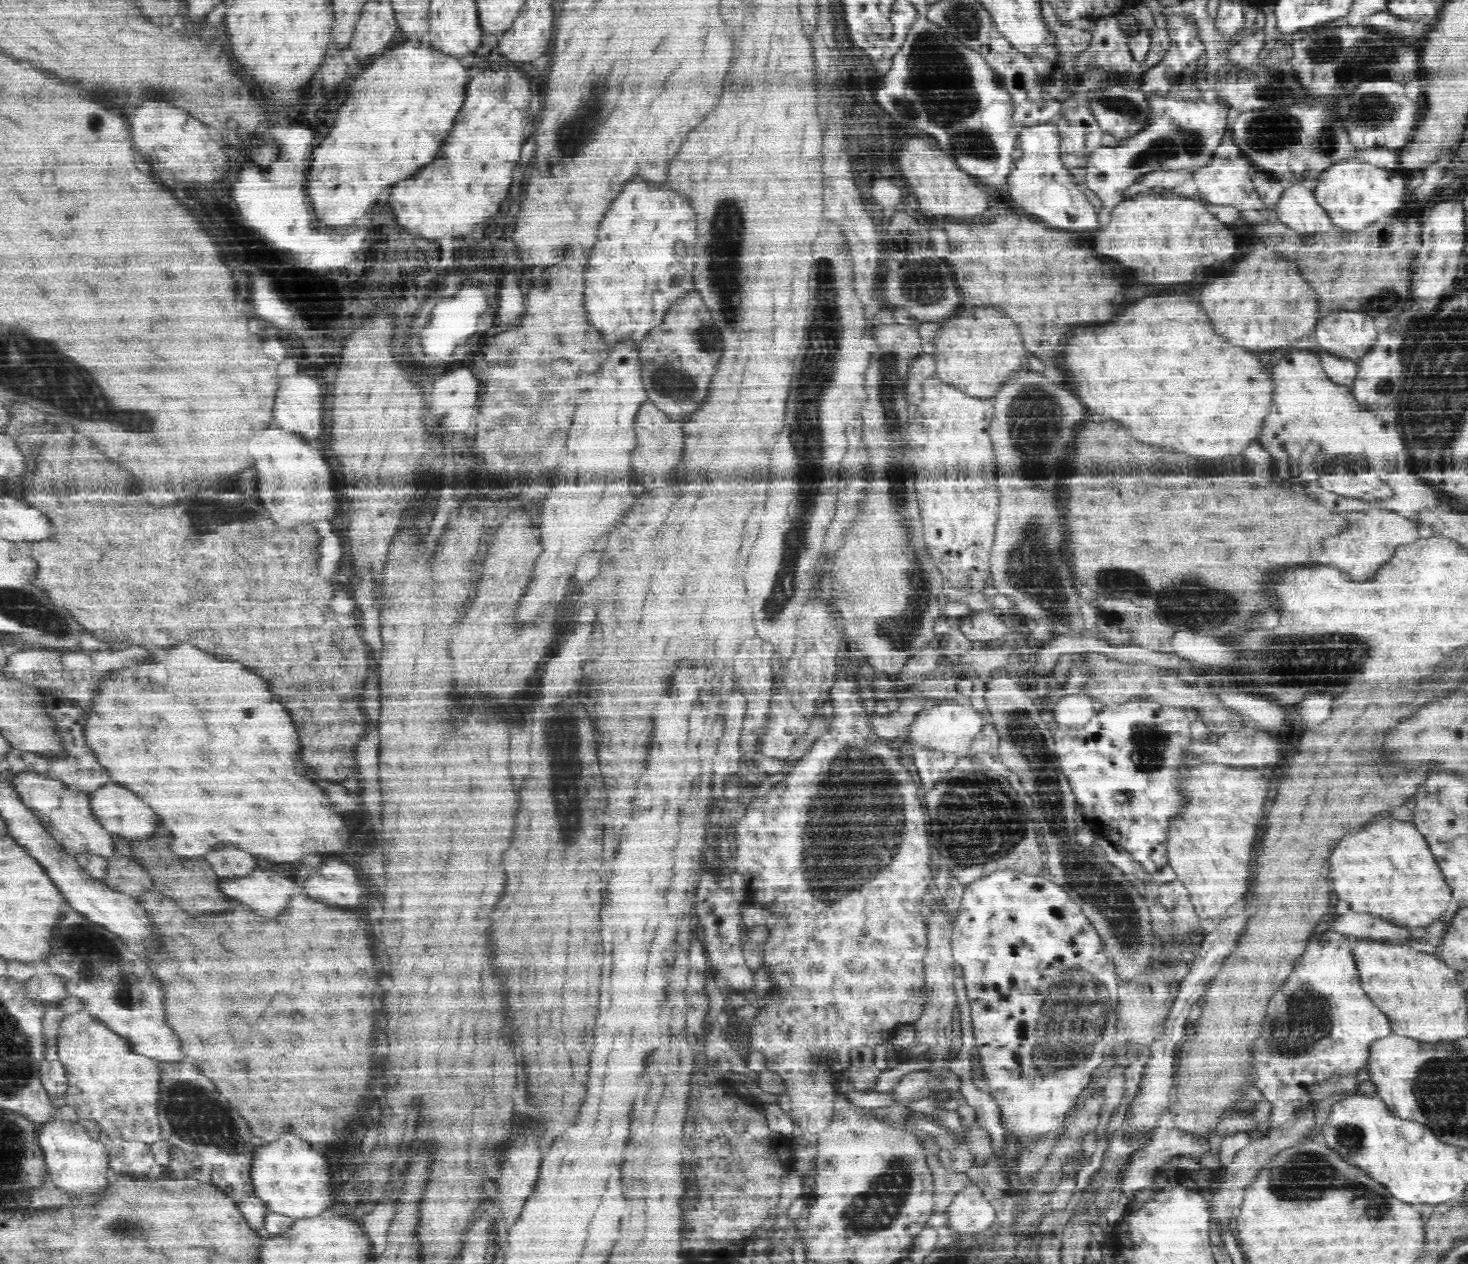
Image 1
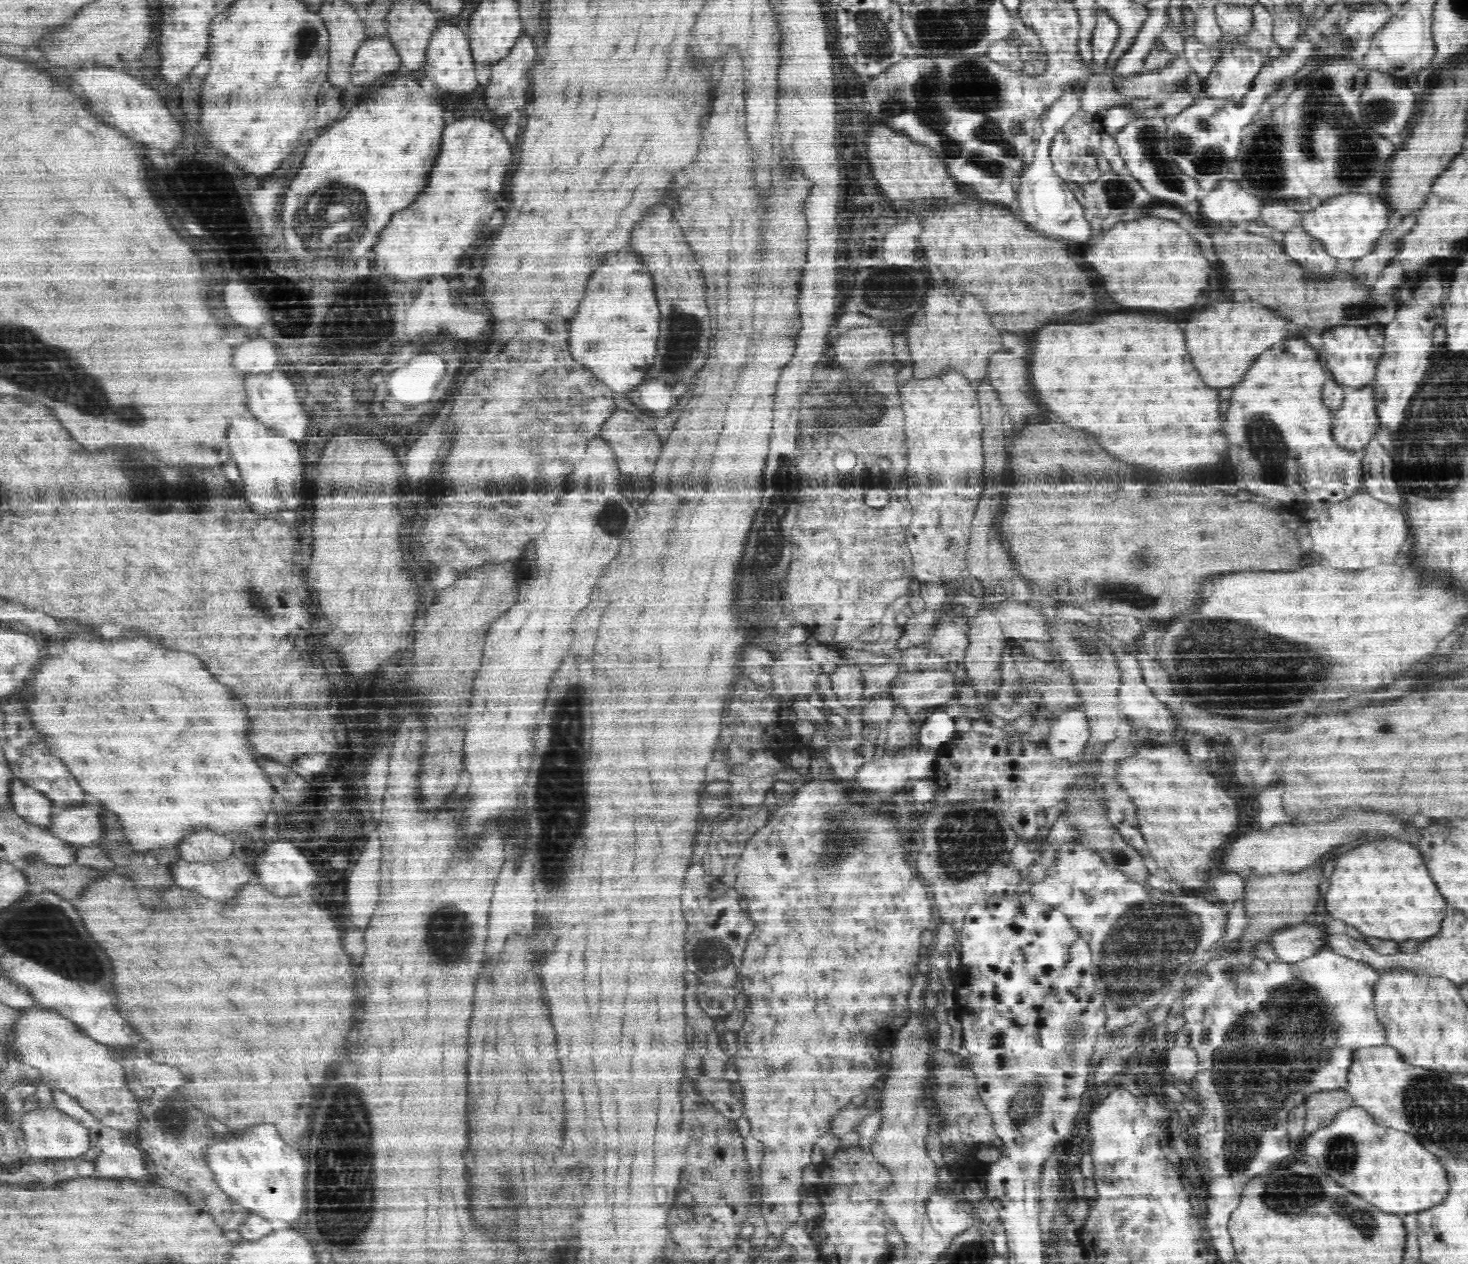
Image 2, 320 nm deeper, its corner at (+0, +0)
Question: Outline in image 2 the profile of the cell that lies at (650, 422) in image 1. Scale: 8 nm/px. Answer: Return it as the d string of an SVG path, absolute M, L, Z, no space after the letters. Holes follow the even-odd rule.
M616 408L614 414L606 420L606 424L602 428L602 438L612 444L622 474L628 474L630 480L636 482L636 484L646 484L648 486L648 482L652 478L652 472L654 472L654 466L656 466L658 456L660 456L660 450L663 449L663 444L648 442L654 434L658 434L658 431L646 422L648 421L642 420L640 414Z

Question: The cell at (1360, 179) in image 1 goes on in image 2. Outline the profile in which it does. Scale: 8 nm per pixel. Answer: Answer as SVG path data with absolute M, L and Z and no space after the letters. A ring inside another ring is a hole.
M1360 192L1336 194L1302 216L1304 216L1301 221L1304 223L1304 228L1312 236L1319 238L1334 258L1350 260L1368 254L1382 232L1391 226L1388 222L1392 220L1388 218L1394 218L1392 208L1380 196L1374 194L1370 196Z

